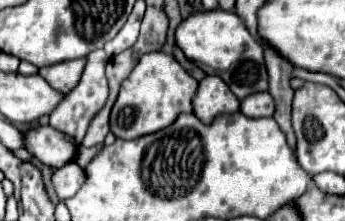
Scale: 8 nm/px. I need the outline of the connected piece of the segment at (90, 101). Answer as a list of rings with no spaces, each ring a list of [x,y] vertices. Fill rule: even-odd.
[[[102,50],[90,52],[86,74],[82,74],[80,84],[64,96],[62,104],[58,104],[58,108],[54,108],[54,112],[50,112],[50,126],[64,132],[66,136],[70,136],[76,144],[82,142],[82,138],[88,130],[88,124],[94,118],[94,112],[98,112],[104,106],[106,98],[108,98],[108,82],[106,82],[105,75],[106,62],[108,62],[106,52],[102,52]]]

